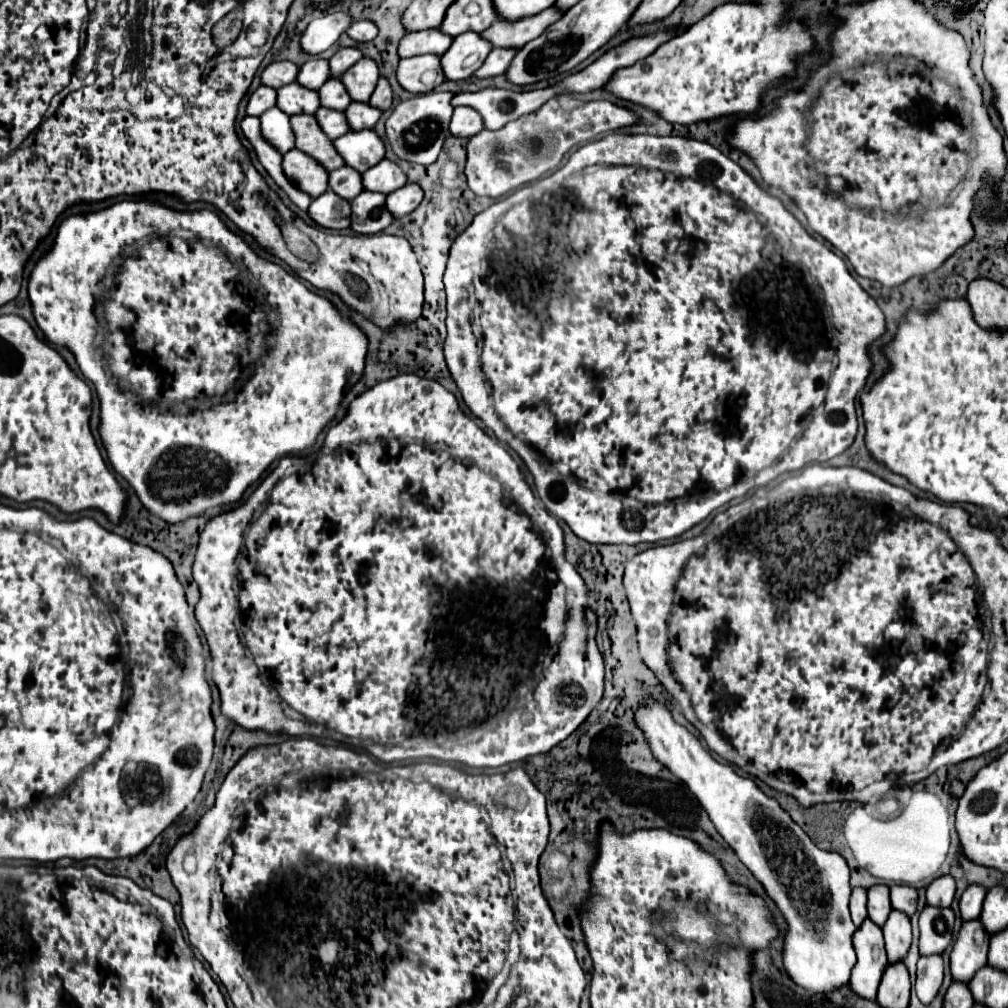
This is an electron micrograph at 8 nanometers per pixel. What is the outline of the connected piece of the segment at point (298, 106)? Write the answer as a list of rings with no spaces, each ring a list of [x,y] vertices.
[[[292,82],[276,90],[276,106],[284,110],[284,114],[314,114],[320,108],[320,100],[316,98],[314,90],[304,90],[300,84]]]

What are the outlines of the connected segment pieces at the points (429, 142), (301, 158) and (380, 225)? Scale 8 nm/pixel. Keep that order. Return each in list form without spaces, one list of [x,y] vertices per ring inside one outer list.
[[[428,92],[418,94],[406,102],[400,102],[392,116],[386,120],[386,140],[392,146],[396,158],[410,164],[434,164],[440,148],[448,136],[448,122],[452,118],[452,94],[450,92]]]
[[[296,148],[284,154],[282,170],[290,182],[294,182],[310,198],[316,198],[328,190],[328,172],[320,170],[308,154],[300,154]]]
[[[368,190],[358,194],[350,202],[350,228],[358,234],[380,234],[386,226],[390,226],[392,218],[384,210],[384,198],[384,194],[368,194]]]

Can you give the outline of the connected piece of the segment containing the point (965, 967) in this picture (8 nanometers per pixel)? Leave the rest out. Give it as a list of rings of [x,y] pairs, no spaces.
[[[980,920],[962,924],[962,930],[956,938],[956,944],[950,954],[950,974],[954,982],[970,982],[974,974],[984,968],[988,952],[988,932]]]

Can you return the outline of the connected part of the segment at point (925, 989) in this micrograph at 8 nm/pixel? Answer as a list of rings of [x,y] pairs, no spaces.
[[[928,956],[918,960],[918,970],[916,970],[916,996],[920,998],[922,1004],[930,1004],[934,996],[938,994],[944,978],[944,966],[942,966],[942,956]]]

